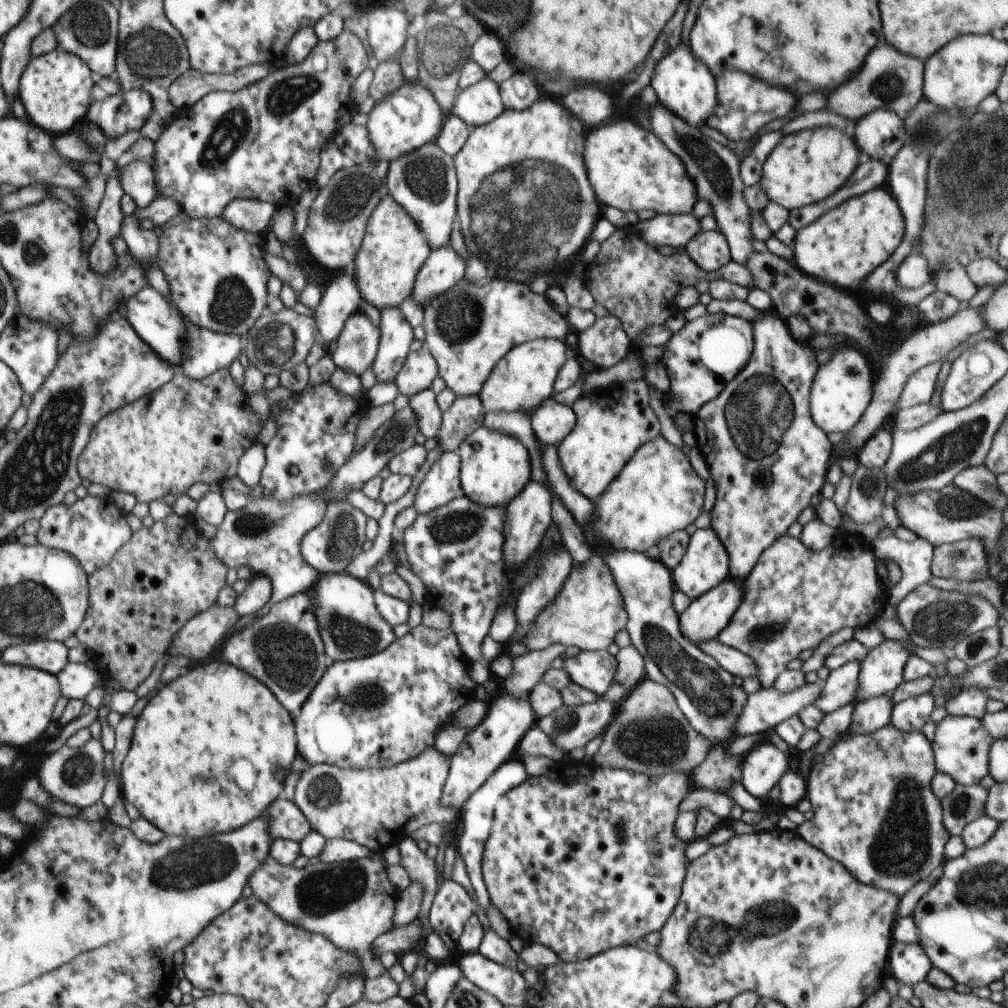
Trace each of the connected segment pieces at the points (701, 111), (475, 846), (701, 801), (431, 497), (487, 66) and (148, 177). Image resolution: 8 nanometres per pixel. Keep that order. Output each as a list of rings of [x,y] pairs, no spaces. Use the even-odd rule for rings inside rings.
[[[683,41],[656,66],[650,86],[656,91],[657,102],[665,110],[678,115],[684,122],[699,129],[706,124],[715,109],[717,100],[716,78],[708,67],[693,57],[688,43]]]
[[[518,756],[508,759],[494,771],[494,774],[492,774],[478,790],[476,790],[459,812],[460,822],[463,824],[463,831],[457,842],[457,852],[466,865],[468,876],[472,881],[472,886],[475,888],[475,900],[478,902],[479,908],[483,910],[484,914],[489,911],[491,900],[483,879],[482,861],[485,844],[492,830],[495,803],[498,802],[502,794],[508,792],[512,787],[518,786],[528,777],[529,774],[526,772],[524,763]]]
[[[691,788],[688,794],[678,805],[679,812],[696,811],[699,808],[707,808],[718,818],[730,820],[730,812],[734,806],[735,800],[728,795],[718,792],[713,788]]]
[[[446,451],[434,463],[413,500],[413,507],[419,514],[428,514],[462,494],[460,465],[457,451]]]
[[[490,30],[482,33],[471,48],[470,58],[484,69],[486,75],[506,57],[503,40]]]
[[[133,161],[118,176],[125,194],[129,194],[138,209],[147,209],[157,200],[157,182],[155,172],[146,161]]]

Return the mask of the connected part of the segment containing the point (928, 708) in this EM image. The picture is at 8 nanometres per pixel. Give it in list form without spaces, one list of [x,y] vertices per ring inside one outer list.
[[[930,693],[903,700],[893,706],[891,725],[905,733],[920,731],[930,720],[934,707],[935,698]]]

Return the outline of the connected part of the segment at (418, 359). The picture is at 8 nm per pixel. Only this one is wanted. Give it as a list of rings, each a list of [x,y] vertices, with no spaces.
[[[426,344],[419,350],[409,352],[404,366],[395,378],[399,393],[414,396],[423,390],[430,389],[434,378],[439,375],[436,359]]]

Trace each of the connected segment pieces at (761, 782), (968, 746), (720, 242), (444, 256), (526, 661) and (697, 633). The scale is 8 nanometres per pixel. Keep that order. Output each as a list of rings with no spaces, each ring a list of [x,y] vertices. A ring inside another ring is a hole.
[[[765,739],[744,756],[742,767],[744,788],[763,802],[789,770],[788,755]]]
[[[947,715],[936,725],[934,742],[931,744],[936,770],[950,775],[957,785],[978,785],[989,774],[989,750],[993,741],[981,720]]]
[[[718,230],[700,231],[685,243],[687,255],[707,273],[721,269],[731,261],[726,237]]]
[[[451,247],[434,249],[417,274],[410,298],[425,307],[464,280],[466,264]]]
[[[550,645],[541,651],[526,651],[510,657],[512,673],[503,680],[503,691],[515,699],[528,697],[535,684],[543,680],[544,673],[552,666],[552,662],[565,650],[564,646]]]
[[[726,579],[679,614],[681,633],[695,645],[716,639],[743,601],[744,581]]]

